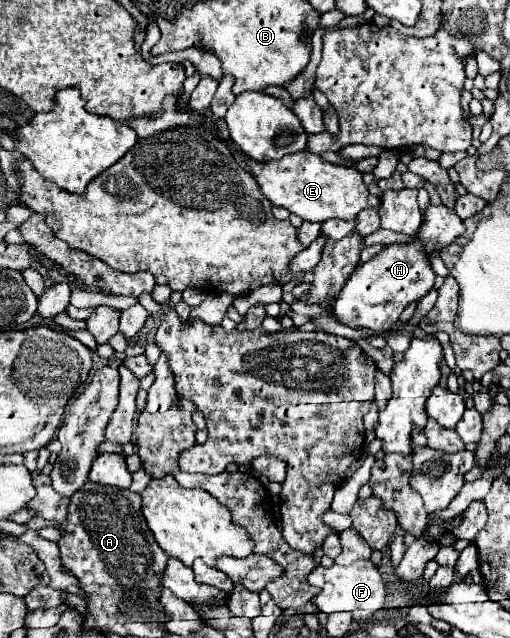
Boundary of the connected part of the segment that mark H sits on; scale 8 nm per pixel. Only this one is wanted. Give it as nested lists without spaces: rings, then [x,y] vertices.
[[[420,239],[412,243],[392,243],[386,245],[370,261],[356,267],[356,271],[346,281],[340,291],[332,313],[336,319],[348,327],[366,327],[376,333],[388,331],[400,317],[406,305],[422,299],[434,287],[436,273],[430,267],[430,253]]]

